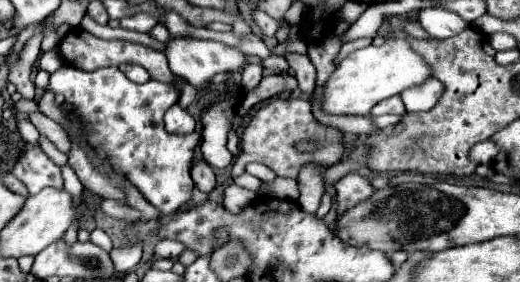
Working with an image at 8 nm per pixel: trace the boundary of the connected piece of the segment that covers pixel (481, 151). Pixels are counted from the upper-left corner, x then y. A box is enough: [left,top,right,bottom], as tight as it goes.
[472,141,500,163]

